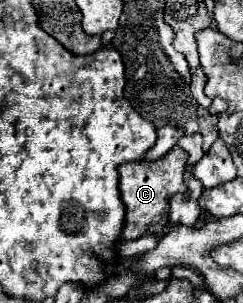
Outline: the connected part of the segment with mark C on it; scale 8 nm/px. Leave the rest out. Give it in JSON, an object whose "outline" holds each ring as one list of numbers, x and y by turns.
{"outline":[[176,145,166,153,166,157,158,161,138,161,138,163,124,163,120,167,120,193,122,201,126,205,126,227,122,231,124,241,138,239,146,233,160,235,164,227,162,216,168,221,168,201,170,195,174,193,184,193,186,191,186,181,184,181,184,167,186,167,188,153]]}

